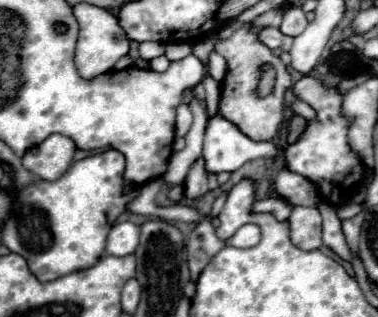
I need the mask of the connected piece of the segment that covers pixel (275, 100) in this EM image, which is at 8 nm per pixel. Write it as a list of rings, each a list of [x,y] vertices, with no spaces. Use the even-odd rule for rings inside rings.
[[[245,24],[243,28],[239,28],[231,38],[227,40],[219,40],[219,36],[209,36],[215,42],[215,52],[219,52],[225,60],[227,60],[227,74],[221,82],[221,100],[219,100],[219,114],[233,122],[247,138],[255,140],[255,142],[265,142],[271,140],[277,130],[279,124],[283,122],[283,104],[285,104],[285,90],[289,90],[293,86],[291,74],[287,72],[287,66],[281,62],[279,56],[273,56],[273,52],[259,44],[255,40],[255,32],[251,32],[251,24]],[[261,64],[271,64],[277,70],[277,78],[275,78],[275,86],[273,92],[265,98],[259,98],[255,94],[257,88],[257,72]]]

